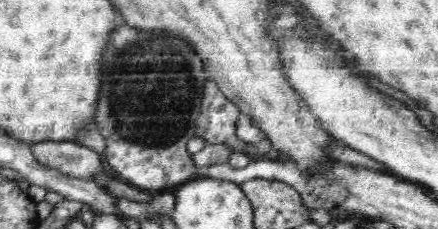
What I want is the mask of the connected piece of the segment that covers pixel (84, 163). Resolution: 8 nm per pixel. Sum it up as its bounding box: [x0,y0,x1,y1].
[30,141,104,180]

